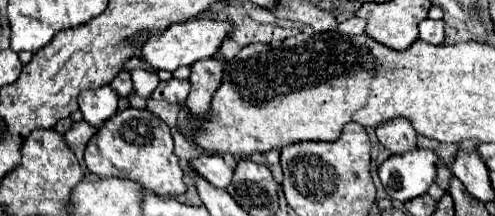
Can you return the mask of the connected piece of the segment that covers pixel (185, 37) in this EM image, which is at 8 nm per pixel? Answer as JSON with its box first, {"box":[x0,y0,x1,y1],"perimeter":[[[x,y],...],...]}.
{"box":[140,19,234,71],"perimeter":[[[194,19],[194,21],[186,21],[186,23],[176,23],[170,25],[164,35],[158,37],[148,37],[148,41],[142,45],[140,49],[140,57],[154,69],[166,69],[166,71],[176,71],[182,65],[194,65],[200,59],[210,59],[214,57],[222,43],[226,39],[230,39],[234,25],[226,23],[226,21],[214,21],[214,19]]]}

